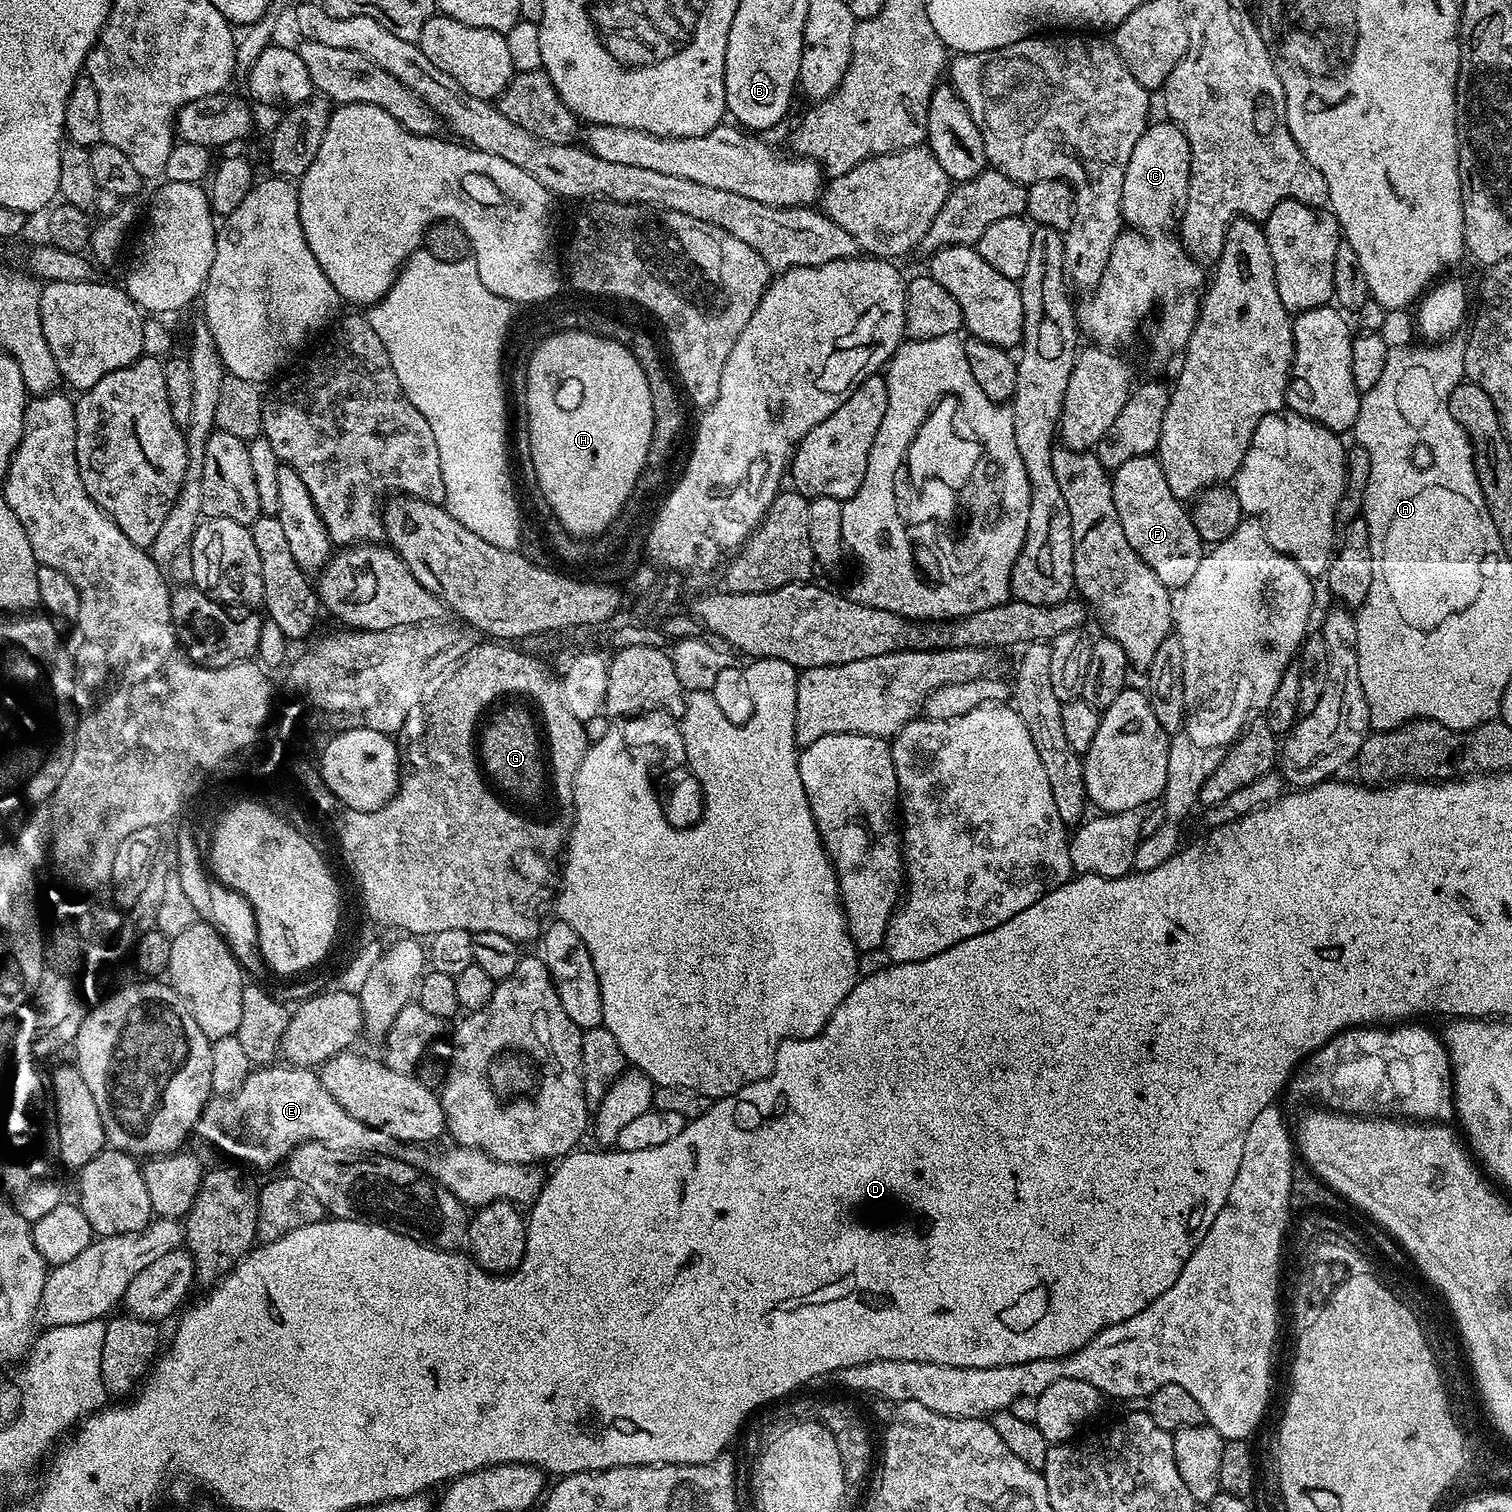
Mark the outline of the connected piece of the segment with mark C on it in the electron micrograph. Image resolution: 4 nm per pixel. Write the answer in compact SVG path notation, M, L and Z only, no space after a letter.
M1175 122L1163 123L1149 123L1138 138L1138 146L1134 146L1134 154L1130 154L1130 162L1126 166L1120 215L1136 230L1163 229L1160 227L1171 218L1175 208L1177 211L1181 207L1188 194L1192 169L1192 147L1188 135Z

